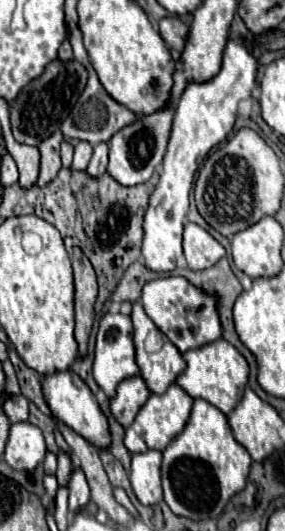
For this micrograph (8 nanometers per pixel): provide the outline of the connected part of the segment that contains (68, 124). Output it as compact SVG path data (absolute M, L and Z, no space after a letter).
M75 17L75 25L69 25L69 41L71 41L71 47L73 47L73 57L87 69L89 73L89 81L79 97L79 101L75 103L75 107L71 109L69 117L63 121L61 125L61 131L65 137L73 137L73 139L81 139L81 141L89 141L91 145L97 145L97 143L109 143L109 139L121 131L123 127L127 127L129 123L135 121L135 113L131 113L127 107L119 105L115 99L111 99L107 95L107 91L103 89L103 85L99 83L91 63L89 63L89 57L87 57L87 51L85 51L83 37L81 37L81 31L77 27L77 17Z

